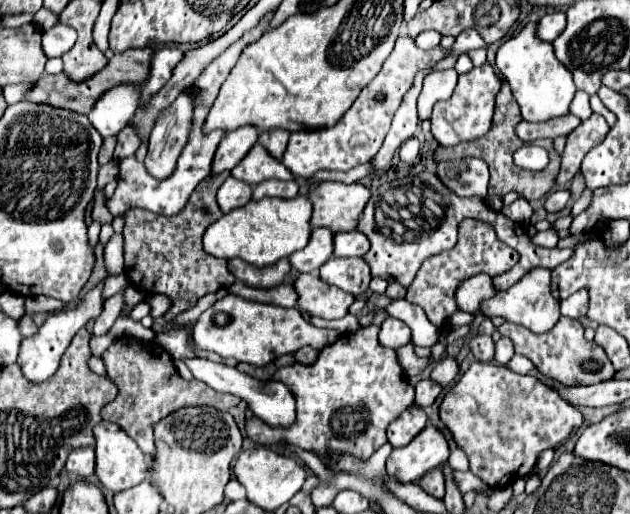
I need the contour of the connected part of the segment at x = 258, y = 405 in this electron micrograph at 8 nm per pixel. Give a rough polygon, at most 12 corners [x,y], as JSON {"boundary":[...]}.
{"boundary":[[186,359],[198,381],[232,393],[268,425],[288,425],[296,415],[292,393],[276,381],[234,367]]}

